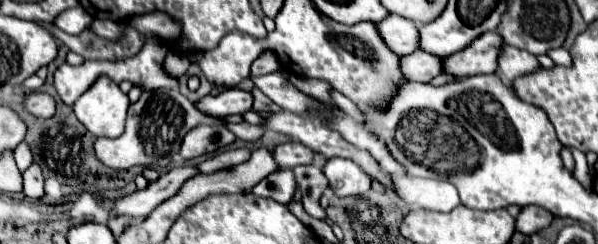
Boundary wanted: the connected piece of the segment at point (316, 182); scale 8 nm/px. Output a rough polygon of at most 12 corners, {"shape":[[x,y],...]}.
{"shape":[[315,165],[293,169],[305,211],[325,221],[319,197],[327,179]]}

